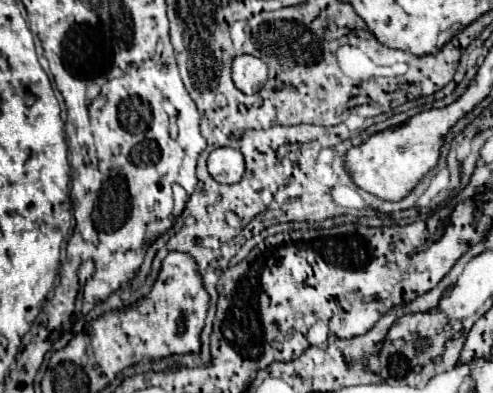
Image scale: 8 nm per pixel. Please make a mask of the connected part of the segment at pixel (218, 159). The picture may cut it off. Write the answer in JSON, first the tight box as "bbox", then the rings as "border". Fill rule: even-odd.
{"bbox":[208,148,246,184],"border":[[[216,148],[208,156],[208,172],[220,184],[236,184],[242,180],[246,166],[242,152],[234,148]]]}

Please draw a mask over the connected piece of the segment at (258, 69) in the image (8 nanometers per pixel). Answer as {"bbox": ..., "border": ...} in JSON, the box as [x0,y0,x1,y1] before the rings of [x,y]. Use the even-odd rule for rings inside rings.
{"bbox":[232,54,268,94],"border":[[[250,54],[236,56],[232,64],[232,80],[244,94],[254,94],[268,80],[268,66],[260,58]]]}

